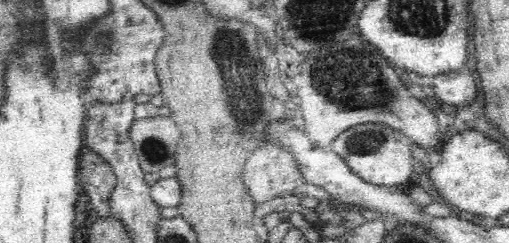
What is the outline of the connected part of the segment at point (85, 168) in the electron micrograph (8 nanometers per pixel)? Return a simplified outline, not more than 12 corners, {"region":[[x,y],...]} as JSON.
{"region":[[85,147],[81,191],[97,218],[111,221],[115,168]]}

